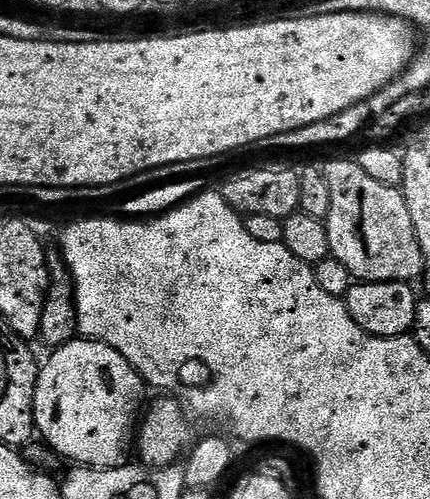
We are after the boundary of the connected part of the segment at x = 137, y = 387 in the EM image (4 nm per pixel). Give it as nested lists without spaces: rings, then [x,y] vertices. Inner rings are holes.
[[[82,337],[72,343],[54,348],[51,356],[39,368],[39,380],[35,386],[35,426],[38,434],[43,434],[42,442],[55,452],[56,456],[72,459],[75,465],[87,469],[106,469],[117,467],[124,462],[123,454],[127,451],[127,442],[132,442],[137,431],[137,424],[144,410],[143,378],[113,349],[104,343]]]

